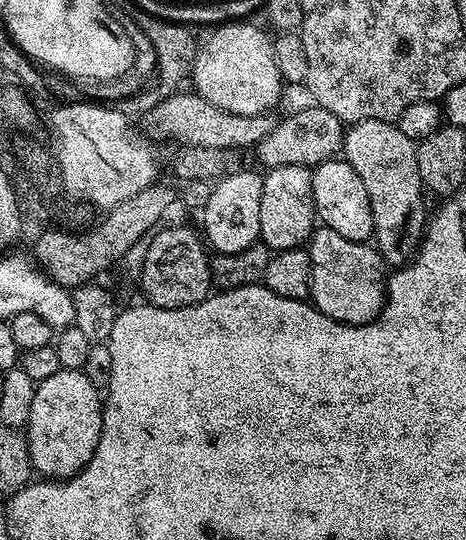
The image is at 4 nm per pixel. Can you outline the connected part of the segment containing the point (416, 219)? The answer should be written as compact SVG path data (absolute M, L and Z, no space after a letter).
M376 119L350 124L343 137L342 158L346 159L349 165L353 165L353 169L357 169L357 177L365 181L365 189L369 193L369 205L373 209L375 226L374 246L382 255L384 264L395 269L411 262L419 244L423 242L423 232L429 222L429 212L422 203L425 188L421 181L421 173L417 169L416 146L416 140L405 137L398 125Z

